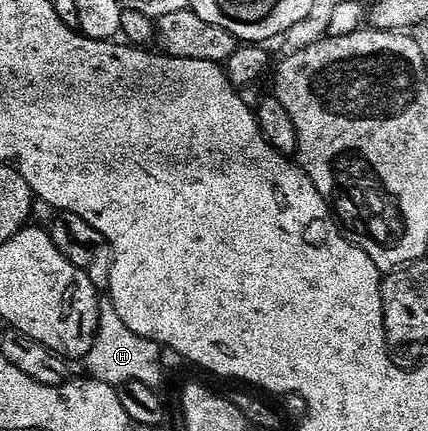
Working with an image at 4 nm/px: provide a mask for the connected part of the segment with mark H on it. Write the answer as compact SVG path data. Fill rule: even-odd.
M102 295L98 304L98 327L95 329L93 344L83 357L86 373L102 382L118 386L127 381L139 381L151 387L158 387L162 376L165 376L160 364L160 343L138 336L130 331L113 307L110 295Z

